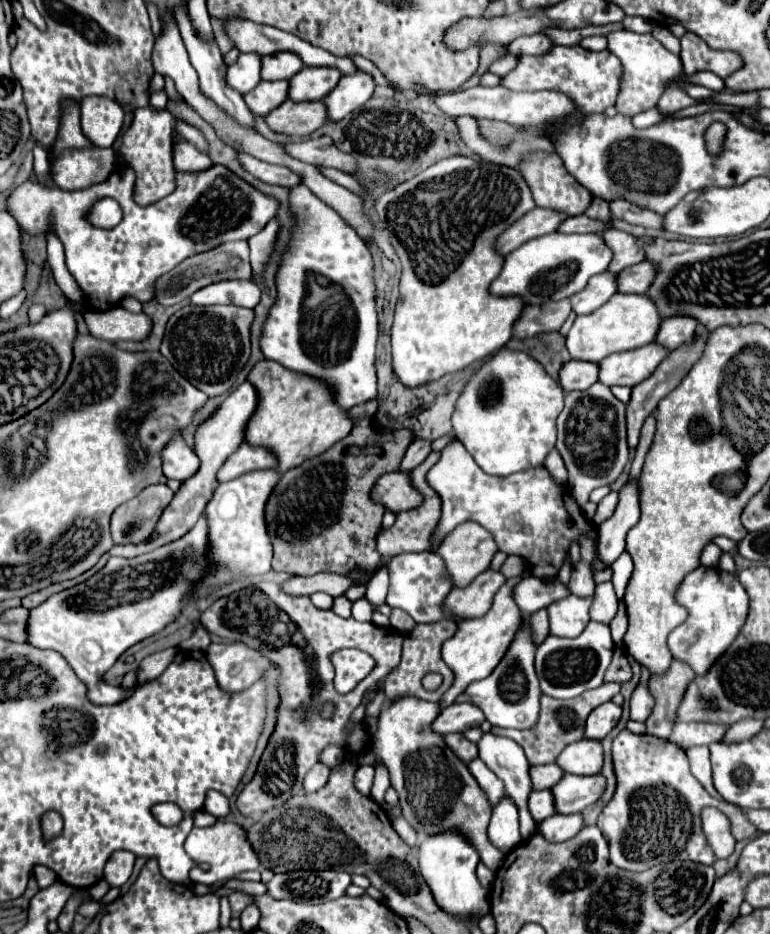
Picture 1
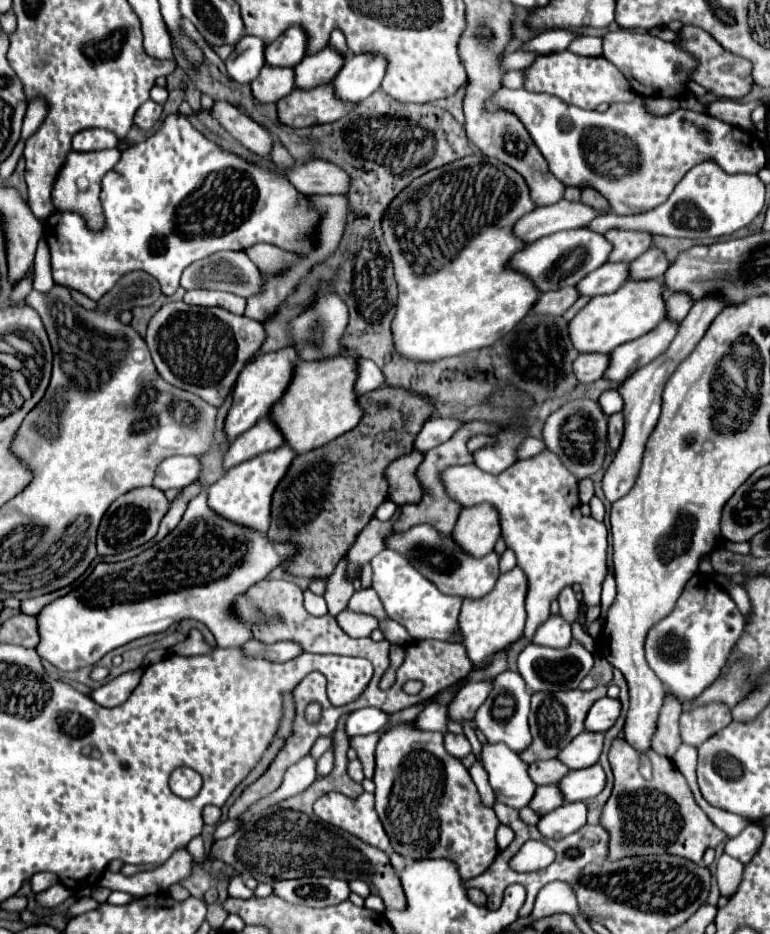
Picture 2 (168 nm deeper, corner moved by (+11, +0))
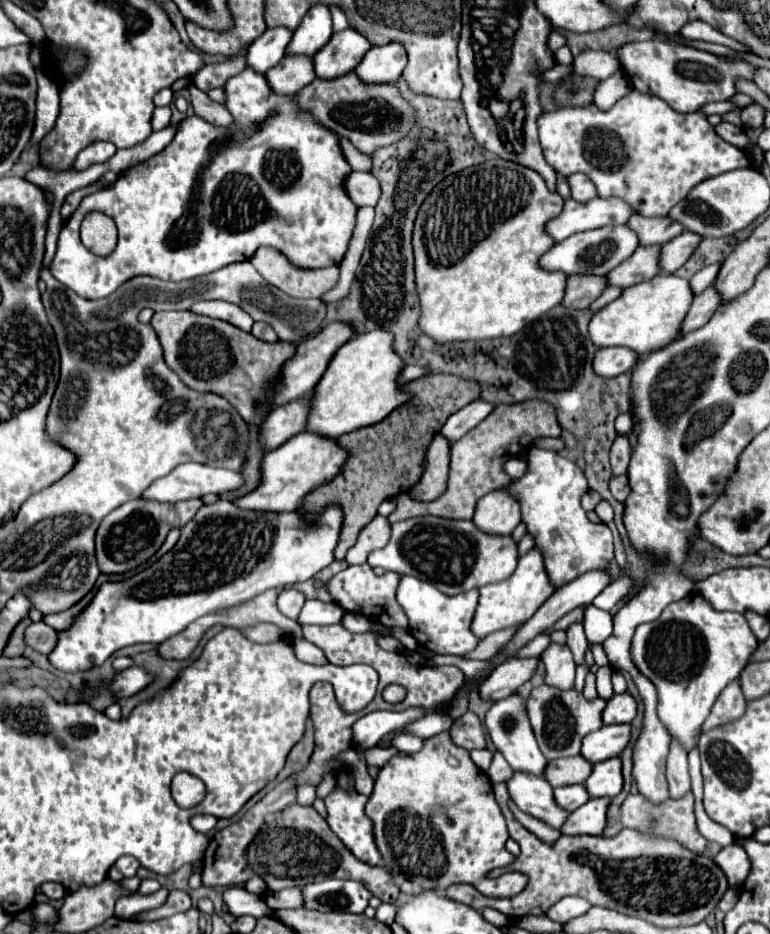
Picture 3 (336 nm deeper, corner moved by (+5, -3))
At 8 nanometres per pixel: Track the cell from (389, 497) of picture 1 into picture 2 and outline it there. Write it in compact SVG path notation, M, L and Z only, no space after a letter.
M413 449L411 453L397 459L397 463L389 465L387 479L389 479L389 499L397 505L405 503L419 503L423 497L423 487L417 479L417 467L423 461L423 453Z

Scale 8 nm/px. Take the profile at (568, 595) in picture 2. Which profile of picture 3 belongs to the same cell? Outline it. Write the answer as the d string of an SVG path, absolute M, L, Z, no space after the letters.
M573 622L567 628L567 646L573 652L575 664L583 664L583 654L587 650L587 638L585 638L585 630L583 630L581 622Z

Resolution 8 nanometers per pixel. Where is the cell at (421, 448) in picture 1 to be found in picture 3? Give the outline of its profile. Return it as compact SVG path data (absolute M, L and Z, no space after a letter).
M475 400L471 404L467 404L465 408L461 408L459 412L455 412L445 426L439 430L439 434L443 434L449 442L457 442L459 438L463 438L473 426L477 426L481 420L487 418L487 414L493 410L491 404L483 402L483 400Z

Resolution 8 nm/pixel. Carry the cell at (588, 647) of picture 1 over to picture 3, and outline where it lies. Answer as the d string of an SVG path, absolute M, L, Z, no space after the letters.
M621 574L617 582L613 582L611 586L607 586L607 588L593 600L593 606L601 608L601 610L611 610L611 608L617 604L617 600L621 600L623 596L627 596L627 592L631 590L631 584L633 584L633 580Z

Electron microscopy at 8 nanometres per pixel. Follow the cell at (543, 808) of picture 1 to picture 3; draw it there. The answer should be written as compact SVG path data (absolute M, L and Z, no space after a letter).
M575 784L575 786L563 786L563 788L555 788L555 802L557 806L563 806L563 810L577 810L579 806L583 806L589 800L589 794L585 790L583 784Z

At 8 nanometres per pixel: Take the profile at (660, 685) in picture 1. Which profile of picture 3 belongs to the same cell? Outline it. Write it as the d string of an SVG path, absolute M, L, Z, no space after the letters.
M675 738L671 740L671 750L667 756L667 782L671 798L681 798L691 788L687 772L687 752Z

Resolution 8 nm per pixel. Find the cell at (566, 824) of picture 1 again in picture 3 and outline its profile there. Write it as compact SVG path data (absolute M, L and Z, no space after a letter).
M589 798L589 802L567 816L561 834L601 834L607 820L607 804L607 798Z

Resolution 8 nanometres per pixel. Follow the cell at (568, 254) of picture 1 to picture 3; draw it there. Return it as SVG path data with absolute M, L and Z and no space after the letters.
M603 226L603 228L595 228L595 230L587 230L587 232L569 236L563 242L555 242L551 250L547 250L539 258L539 266L547 272L563 272L565 276L571 276L571 274L605 276L617 264L627 260L635 252L637 246L639 246L639 240L635 232L629 230L627 226Z

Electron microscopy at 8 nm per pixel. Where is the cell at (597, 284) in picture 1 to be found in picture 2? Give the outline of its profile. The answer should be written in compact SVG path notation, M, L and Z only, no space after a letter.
M605 263L597 271L589 273L581 283L577 283L577 289L581 295L595 297L595 295L607 295L617 291L625 281L629 279L629 263Z

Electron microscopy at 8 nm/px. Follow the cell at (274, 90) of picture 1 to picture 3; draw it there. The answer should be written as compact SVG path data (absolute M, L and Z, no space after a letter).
M285 56L277 66L267 70L265 78L275 94L293 96L315 80L313 60L307 56Z

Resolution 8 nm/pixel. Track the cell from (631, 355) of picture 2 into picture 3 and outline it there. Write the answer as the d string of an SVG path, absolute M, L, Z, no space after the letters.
M709 286L703 294L695 296L695 298L693 298L693 304L691 304L691 308L689 308L683 324L681 324L681 334L679 334L679 338L681 338L683 334L689 334L691 330L701 328L701 326L713 316L713 312L717 310L717 306L719 306L719 294L715 292L713 286Z

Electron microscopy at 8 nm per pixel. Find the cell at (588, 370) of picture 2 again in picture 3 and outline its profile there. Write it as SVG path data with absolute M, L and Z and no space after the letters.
M599 348L593 358L593 370L601 378L615 378L633 368L639 354L629 348Z

